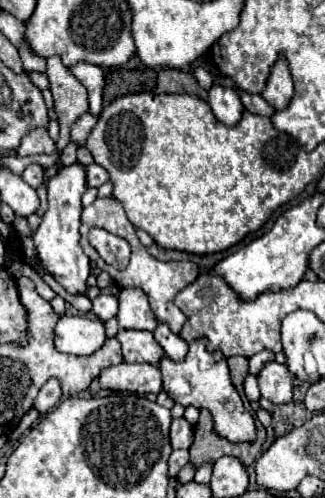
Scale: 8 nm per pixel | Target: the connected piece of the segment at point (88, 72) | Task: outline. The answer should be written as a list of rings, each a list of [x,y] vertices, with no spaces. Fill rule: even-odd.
[[[76,63],[70,67],[70,71],[88,89],[90,113],[98,115],[102,109],[102,89],[106,85],[102,69],[98,65],[90,65],[90,63]]]

